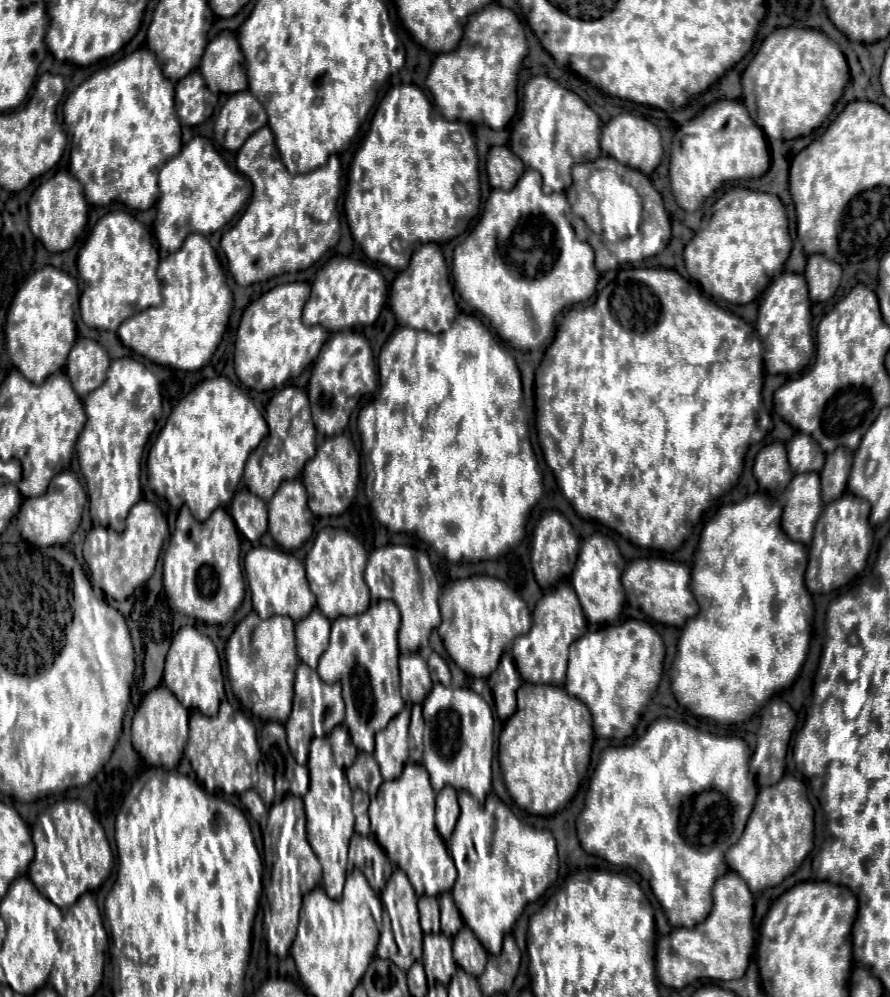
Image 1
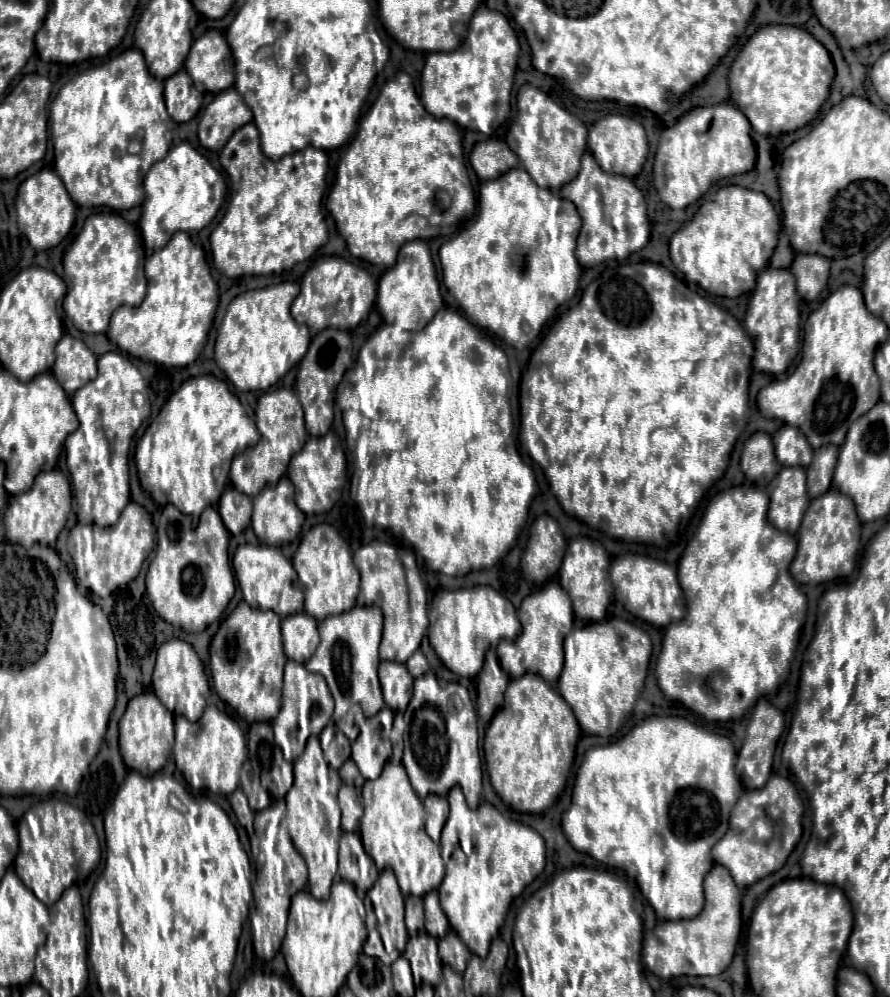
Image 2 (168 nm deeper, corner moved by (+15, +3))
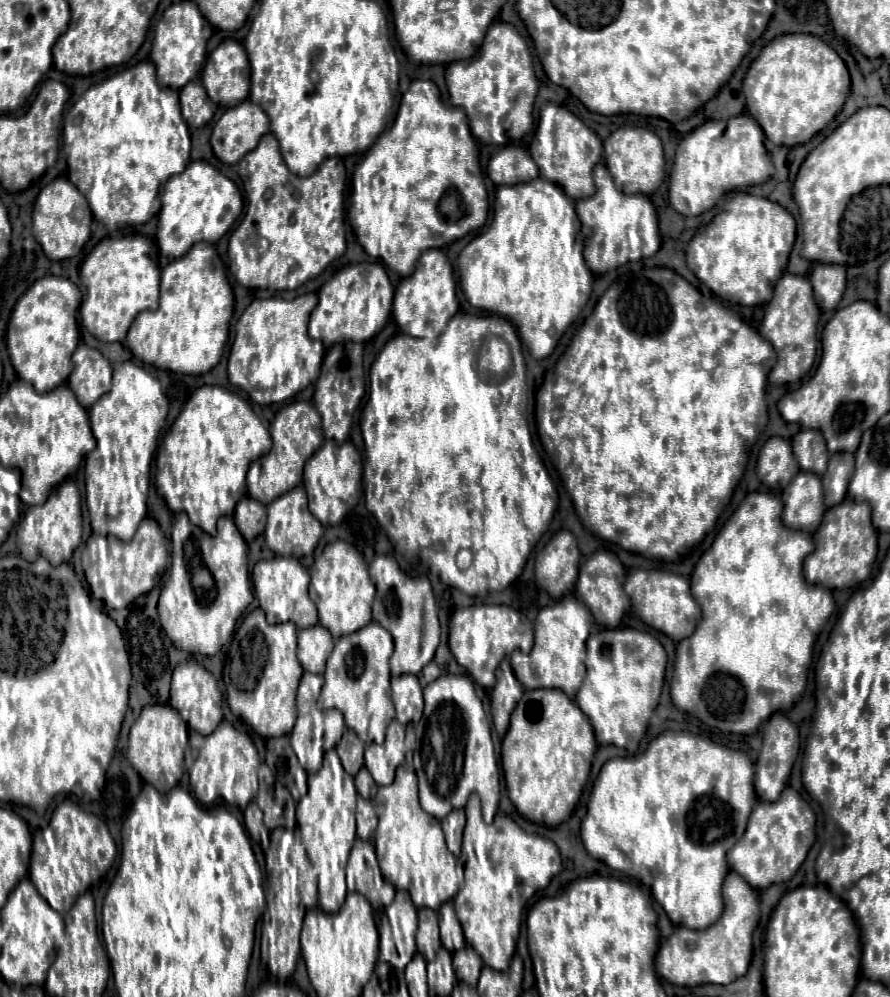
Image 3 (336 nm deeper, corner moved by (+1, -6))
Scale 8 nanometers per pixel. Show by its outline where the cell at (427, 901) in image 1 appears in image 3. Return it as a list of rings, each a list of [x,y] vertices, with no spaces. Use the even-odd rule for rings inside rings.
[[[421,907],[419,909],[419,929],[417,929],[417,951],[423,957],[427,957],[427,961],[433,961],[439,947],[441,947],[441,941],[439,941],[437,913],[429,907]]]

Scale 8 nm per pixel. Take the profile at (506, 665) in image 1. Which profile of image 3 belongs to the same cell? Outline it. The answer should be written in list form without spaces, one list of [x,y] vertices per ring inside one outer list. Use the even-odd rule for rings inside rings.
[[[507,659],[499,665],[495,677],[496,683],[491,691],[491,715],[495,731],[503,737],[509,729],[509,715],[523,695],[523,687],[517,681]]]

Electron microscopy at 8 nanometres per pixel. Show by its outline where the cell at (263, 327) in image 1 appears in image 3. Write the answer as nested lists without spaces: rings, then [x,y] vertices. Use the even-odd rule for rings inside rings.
[[[307,293],[293,301],[271,297],[255,299],[237,323],[237,337],[229,355],[229,381],[259,405],[281,403],[295,397],[319,377],[325,347],[307,333],[311,309],[317,305],[317,295]]]

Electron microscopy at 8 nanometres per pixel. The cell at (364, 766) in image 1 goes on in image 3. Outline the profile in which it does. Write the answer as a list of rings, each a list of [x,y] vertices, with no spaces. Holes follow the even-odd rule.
[[[363,767],[357,775],[355,775],[355,787],[357,787],[357,793],[363,797],[363,799],[371,799],[375,795],[378,787],[371,777],[371,773],[367,771],[367,767]]]

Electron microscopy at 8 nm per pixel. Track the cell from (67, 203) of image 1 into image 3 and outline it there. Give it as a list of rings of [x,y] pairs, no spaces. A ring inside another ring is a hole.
[[[65,177],[49,183],[39,193],[33,207],[33,235],[51,261],[75,257],[91,235],[91,221],[93,215],[85,197],[79,193],[79,189],[75,189],[75,185],[71,185],[71,181],[65,181]]]

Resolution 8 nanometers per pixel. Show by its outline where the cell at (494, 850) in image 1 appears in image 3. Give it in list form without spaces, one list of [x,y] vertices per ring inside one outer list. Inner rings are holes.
[[[473,793],[465,807],[466,825],[463,832],[462,849],[459,861],[464,869],[465,887],[453,899],[455,913],[459,923],[463,925],[463,933],[467,943],[481,955],[483,963],[497,969],[507,971],[511,957],[517,947],[517,937],[521,931],[521,919],[525,903],[539,891],[545,889],[551,879],[561,871],[561,857],[555,843],[547,841],[546,837],[523,830],[511,817],[497,814],[491,825],[485,825],[479,797]]]

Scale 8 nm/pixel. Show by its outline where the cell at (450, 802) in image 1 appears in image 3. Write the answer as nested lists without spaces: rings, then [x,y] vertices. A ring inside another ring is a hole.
[[[453,809],[443,821],[443,831],[445,831],[445,839],[449,845],[449,851],[459,857],[461,853],[461,839],[463,839],[463,827],[465,827],[465,813],[463,809]]]

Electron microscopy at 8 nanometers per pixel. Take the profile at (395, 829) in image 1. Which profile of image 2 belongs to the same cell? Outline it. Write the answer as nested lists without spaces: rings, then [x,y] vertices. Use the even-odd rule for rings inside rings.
[[[387,762],[377,780],[364,782],[359,801],[363,807],[359,833],[365,852],[375,860],[377,868],[393,868],[403,896],[425,896],[427,892],[439,888],[445,876],[445,864],[441,860],[439,844],[433,844],[425,832],[425,808],[411,788],[403,764]]]

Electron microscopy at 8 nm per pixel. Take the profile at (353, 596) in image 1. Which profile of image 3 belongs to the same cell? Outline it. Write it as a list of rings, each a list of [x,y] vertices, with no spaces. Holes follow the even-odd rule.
[[[347,541],[329,543],[323,549],[323,555],[315,559],[309,569],[311,575],[311,593],[319,609],[319,623],[331,631],[335,639],[355,633],[363,625],[371,623],[371,603],[375,597],[375,585],[369,579],[367,563],[363,555]]]

